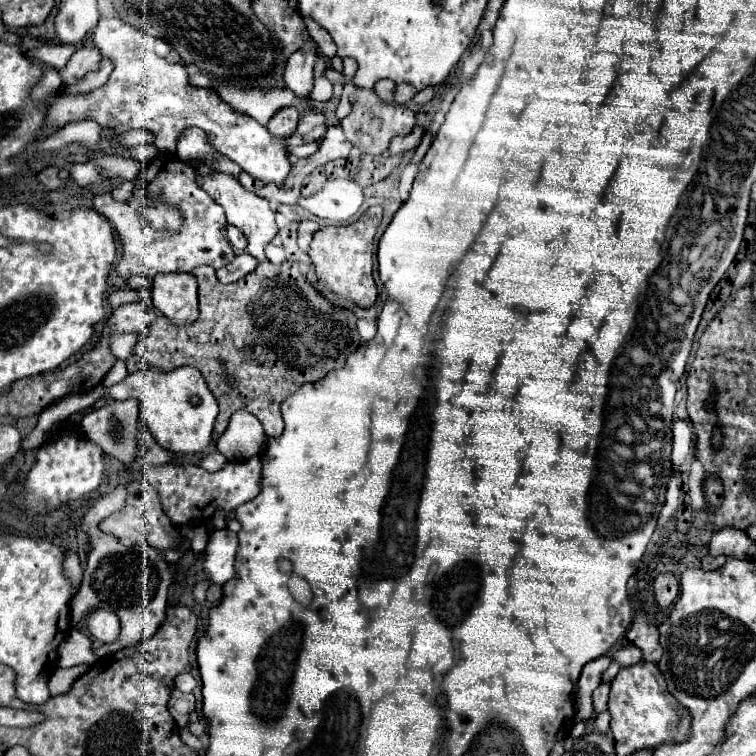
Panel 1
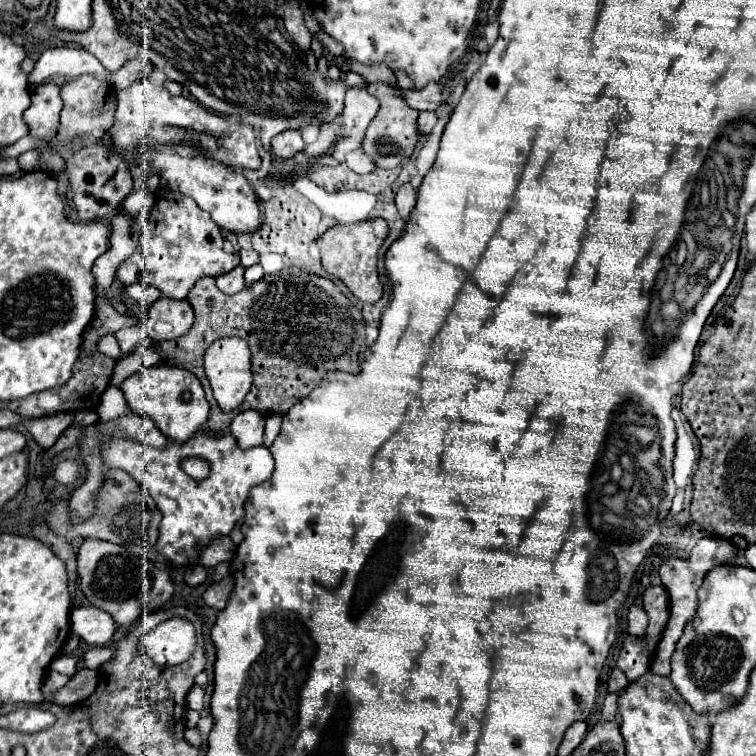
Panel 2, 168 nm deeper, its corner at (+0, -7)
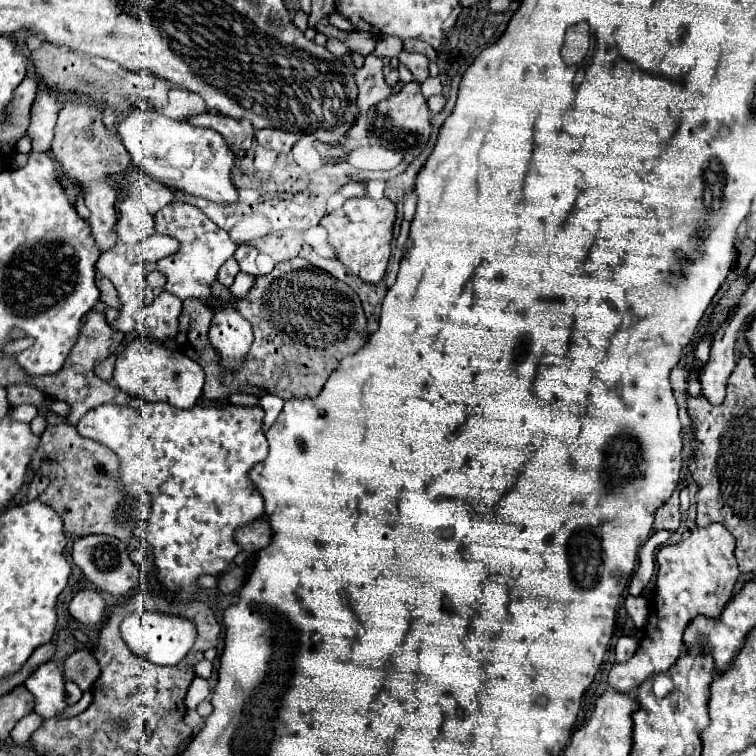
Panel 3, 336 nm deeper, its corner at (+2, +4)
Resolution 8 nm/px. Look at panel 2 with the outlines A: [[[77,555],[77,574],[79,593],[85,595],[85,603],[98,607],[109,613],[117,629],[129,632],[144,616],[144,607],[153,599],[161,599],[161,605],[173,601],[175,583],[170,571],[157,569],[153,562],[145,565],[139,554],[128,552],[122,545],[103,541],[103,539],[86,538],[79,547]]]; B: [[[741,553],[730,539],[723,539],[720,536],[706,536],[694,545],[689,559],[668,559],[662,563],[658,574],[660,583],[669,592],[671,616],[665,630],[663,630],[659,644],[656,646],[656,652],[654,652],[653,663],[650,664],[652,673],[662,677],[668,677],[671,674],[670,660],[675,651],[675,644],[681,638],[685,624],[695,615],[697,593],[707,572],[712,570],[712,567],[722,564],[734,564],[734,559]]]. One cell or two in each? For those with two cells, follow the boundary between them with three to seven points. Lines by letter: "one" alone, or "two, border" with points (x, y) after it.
A: one
B: one

